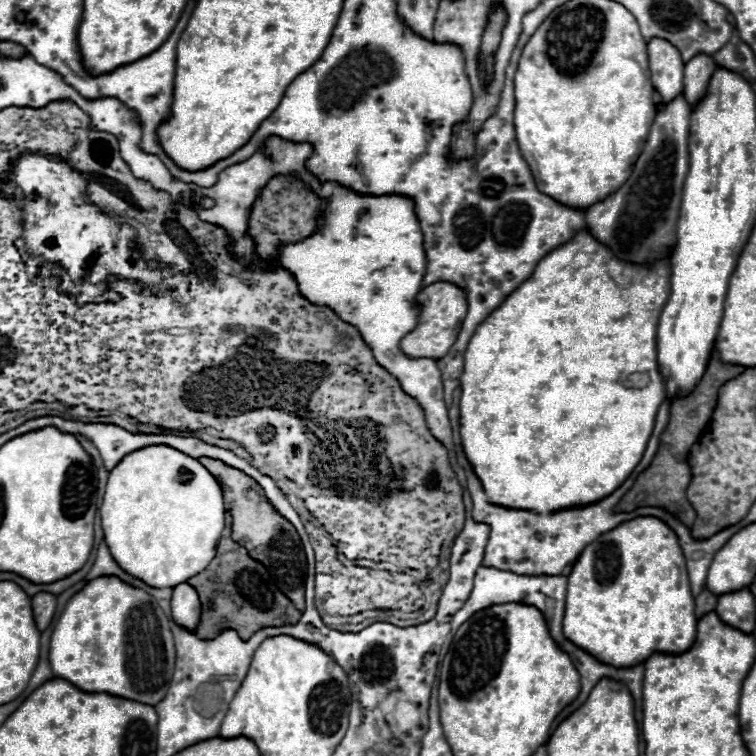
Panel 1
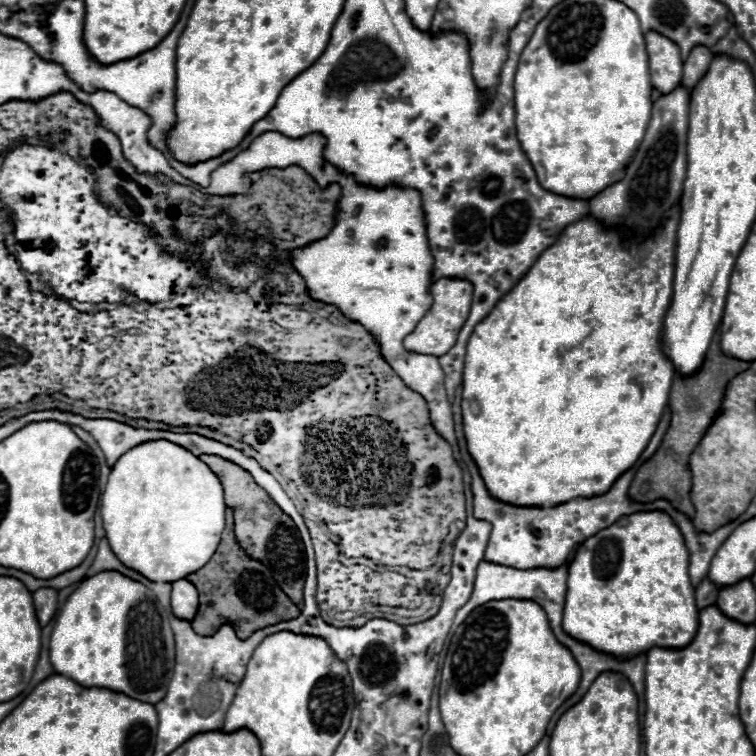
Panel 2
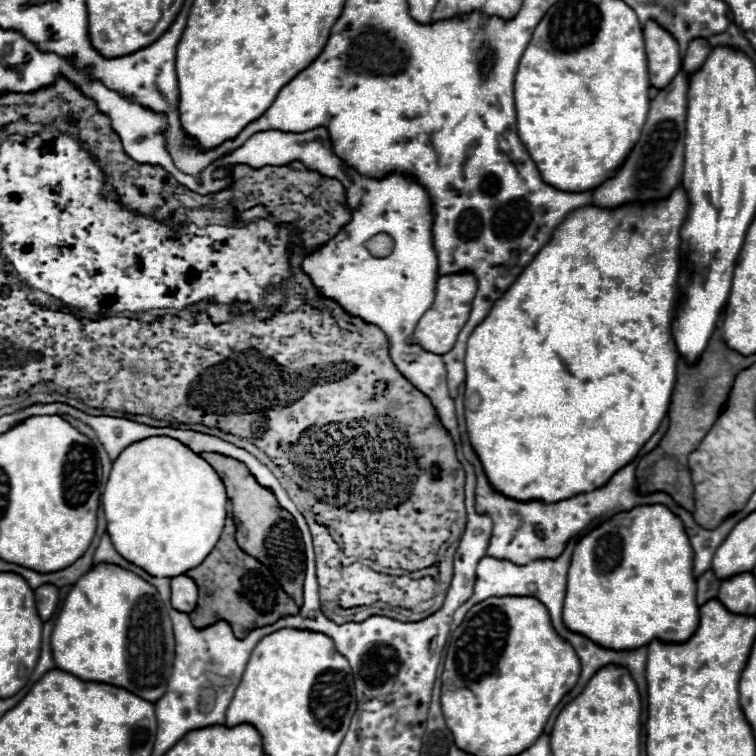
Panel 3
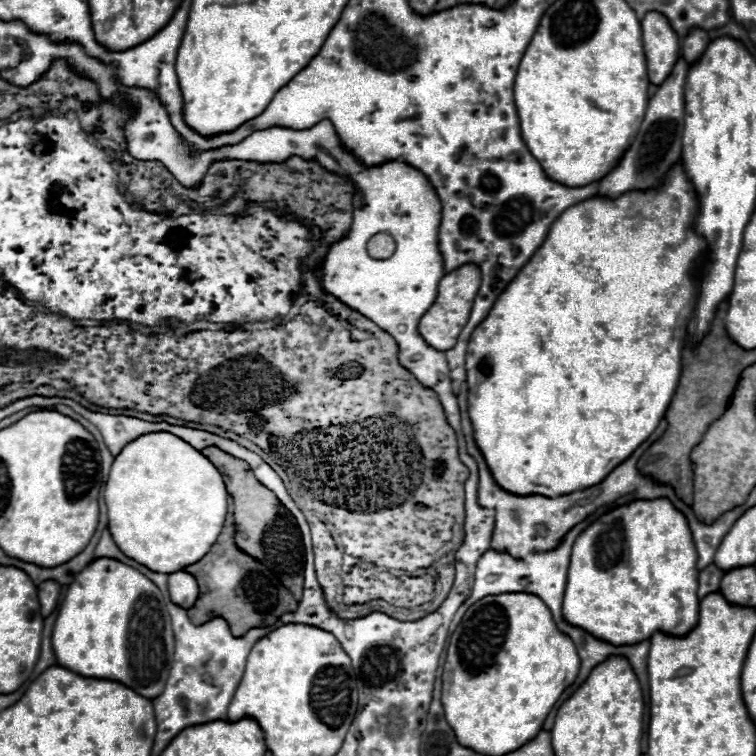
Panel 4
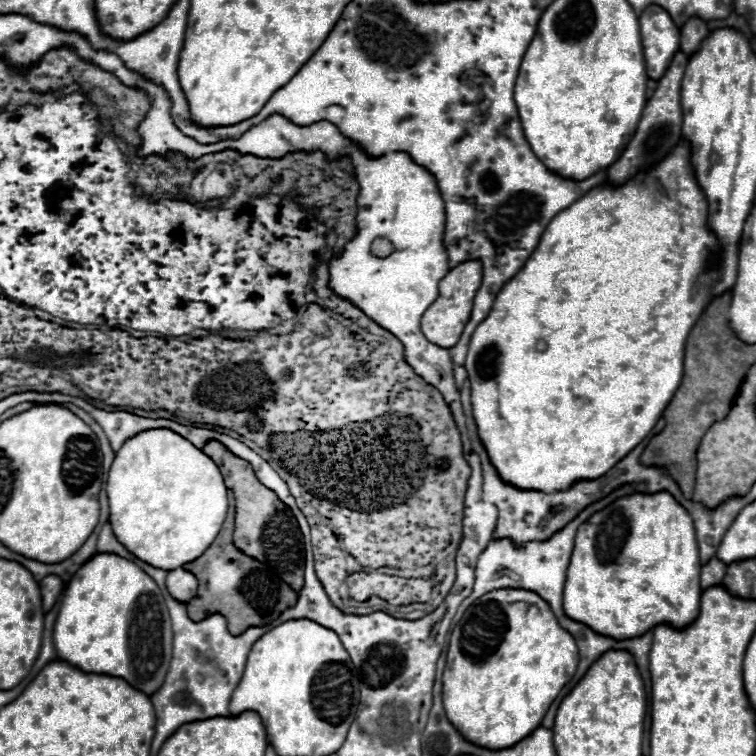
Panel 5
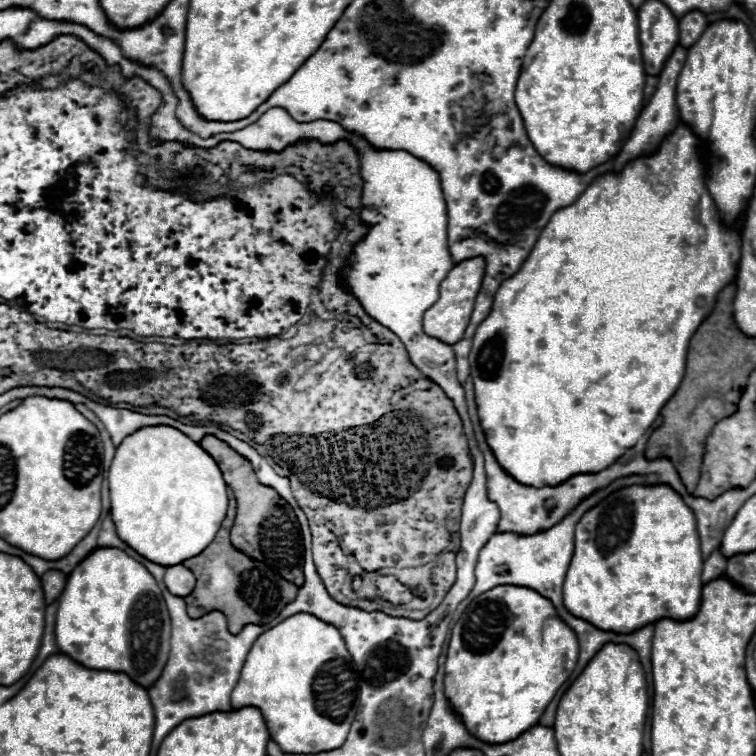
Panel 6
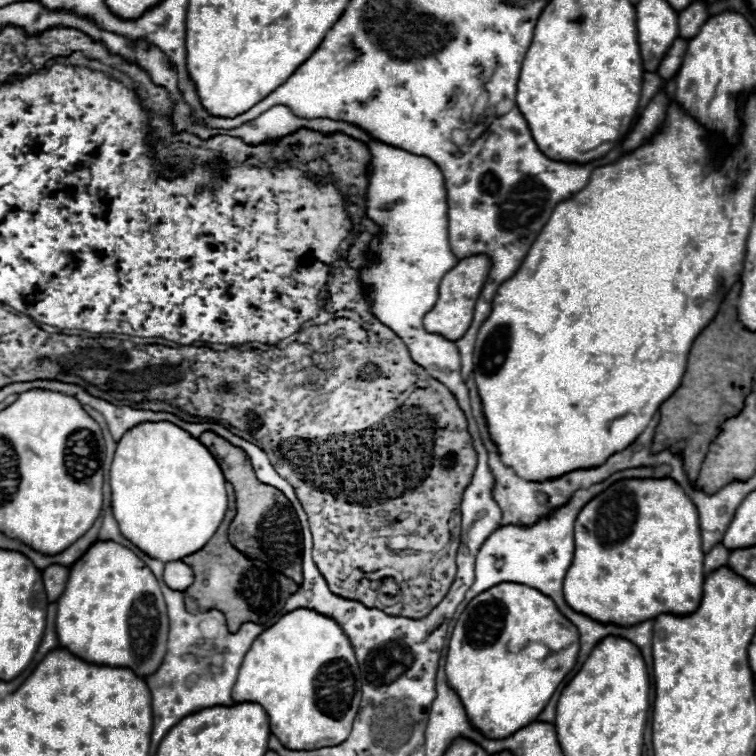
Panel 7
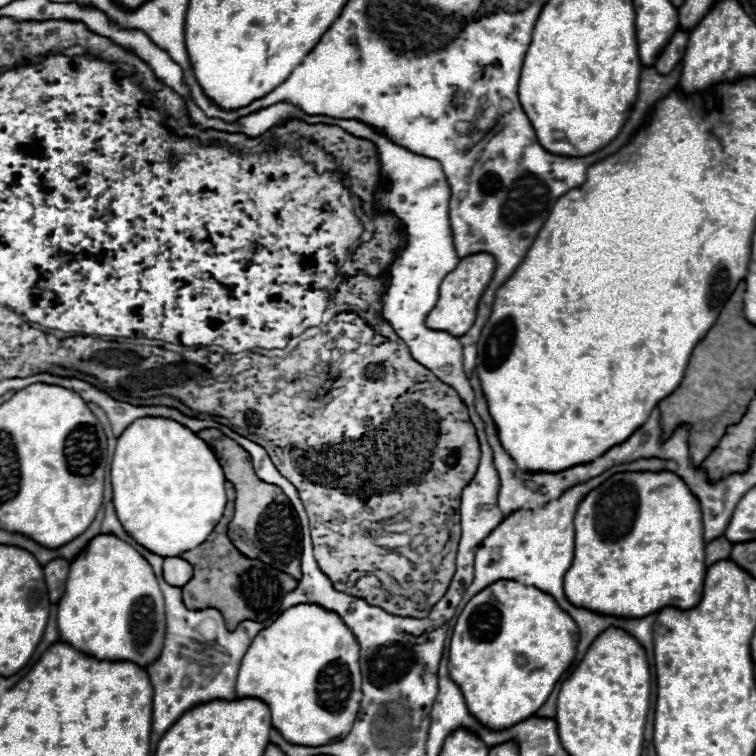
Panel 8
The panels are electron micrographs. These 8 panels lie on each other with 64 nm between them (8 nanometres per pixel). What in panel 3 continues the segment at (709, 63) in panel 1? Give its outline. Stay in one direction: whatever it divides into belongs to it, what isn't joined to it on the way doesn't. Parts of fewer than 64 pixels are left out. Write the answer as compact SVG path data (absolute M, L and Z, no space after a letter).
M696 38L688 44L686 48L686 54L684 54L684 60L682 60L682 66L684 66L684 72L688 76L692 76L692 72L696 72L704 60L708 58L708 52L710 52L710 44L706 38Z

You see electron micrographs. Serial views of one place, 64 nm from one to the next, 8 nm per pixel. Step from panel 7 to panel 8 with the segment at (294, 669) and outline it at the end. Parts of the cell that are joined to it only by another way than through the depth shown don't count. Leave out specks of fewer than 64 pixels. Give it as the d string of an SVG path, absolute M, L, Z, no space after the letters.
M296 604L284 610L268 628L260 630L244 654L236 698L260 698L272 712L272 726L298 746L324 746L342 740L356 720L362 700L362 674L360 674L360 644L344 620L318 604Z

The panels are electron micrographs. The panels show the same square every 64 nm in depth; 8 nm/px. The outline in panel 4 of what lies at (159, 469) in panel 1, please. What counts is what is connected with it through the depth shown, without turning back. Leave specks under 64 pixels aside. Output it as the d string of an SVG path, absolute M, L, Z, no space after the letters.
M150 432L150 434L138 436L136 440L128 442L122 448L122 452L116 456L116 460L112 464L112 470L108 474L106 490L104 490L104 500L106 500L106 506L108 506L108 528L110 528L110 534L112 534L114 542L118 544L118 548L128 558L134 558L136 562L148 566L154 572L162 572L162 574L182 570L188 564L192 564L192 560L200 560L200 556L204 556L208 552L208 548L216 542L216 538L218 538L218 534L220 534L220 530L224 526L226 512L228 512L228 492L226 492L226 486L224 486L224 480L222 480L222 474L218 472L218 468L200 450L192 448L188 442L184 442L182 438L178 438L178 436L170 434L170 432Z

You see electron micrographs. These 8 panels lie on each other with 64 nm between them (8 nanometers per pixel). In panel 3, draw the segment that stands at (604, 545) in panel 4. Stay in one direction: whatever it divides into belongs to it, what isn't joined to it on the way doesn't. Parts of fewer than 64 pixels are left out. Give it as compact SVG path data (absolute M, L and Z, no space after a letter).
M652 504L652 506L636 506L628 512L620 512L606 520L604 524L596 526L592 532L582 536L572 554L570 562L570 572L568 572L568 586L566 586L566 600L564 600L564 610L562 618L572 632L584 632L584 636L592 636L592 640L600 640L600 644L608 644L608 648L638 648L640 644L650 644L652 640L664 640L664 642L686 642L698 628L698 604L696 604L696 580L692 572L694 564L694 552L690 546L690 540L686 536L682 520L668 512L666 506L662 504Z

